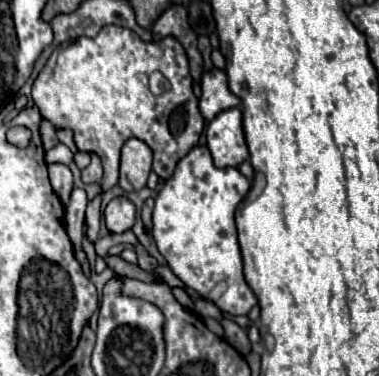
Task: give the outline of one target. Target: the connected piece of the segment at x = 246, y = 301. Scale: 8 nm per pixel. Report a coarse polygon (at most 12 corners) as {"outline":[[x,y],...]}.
{"outline":[[193,147],[155,197],[171,271],[223,313],[257,297],[235,209],[249,181]]}

